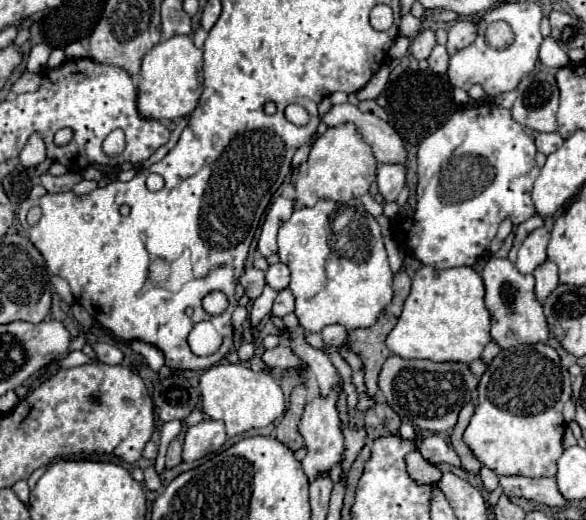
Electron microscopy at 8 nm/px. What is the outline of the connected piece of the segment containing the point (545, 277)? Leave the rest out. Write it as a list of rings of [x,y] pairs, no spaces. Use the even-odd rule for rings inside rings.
[[[544,261],[540,267],[534,269],[534,279],[536,279],[536,299],[542,303],[558,285],[558,267],[552,261]]]

